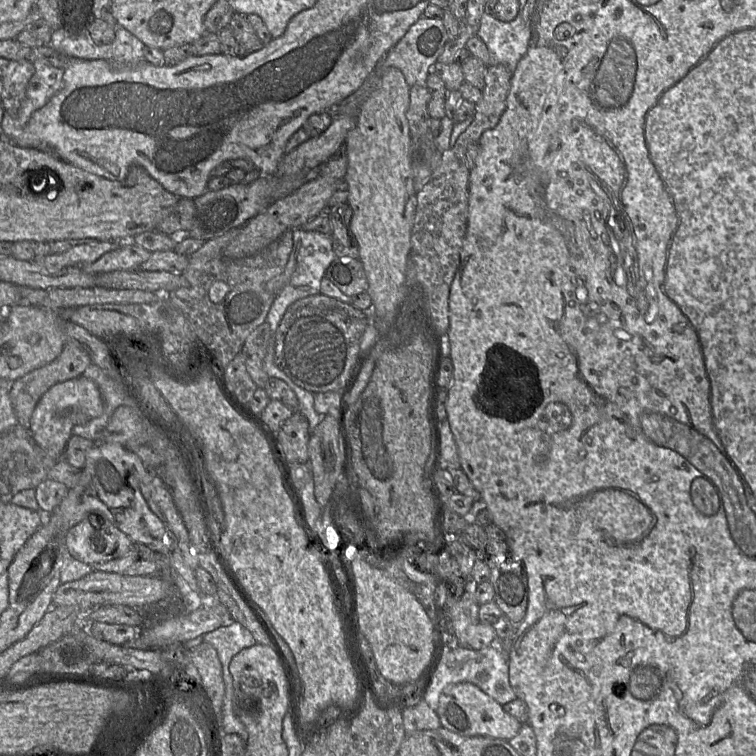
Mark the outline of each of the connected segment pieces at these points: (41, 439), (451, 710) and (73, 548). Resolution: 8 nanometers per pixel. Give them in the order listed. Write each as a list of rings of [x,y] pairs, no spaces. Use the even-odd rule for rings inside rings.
[[[82,375],[54,384],[37,403],[30,419],[28,430],[34,442],[52,459],[60,460],[72,436],[75,426],[83,425],[102,415],[104,405],[98,386],[93,380]]]
[[[469,682],[451,684],[442,691],[436,713],[441,726],[461,736],[490,736],[509,741],[515,737],[522,723],[504,711],[502,705]]]
[[[91,513],[65,535],[68,553],[87,565],[108,562],[125,556],[133,543],[105,517]]]

